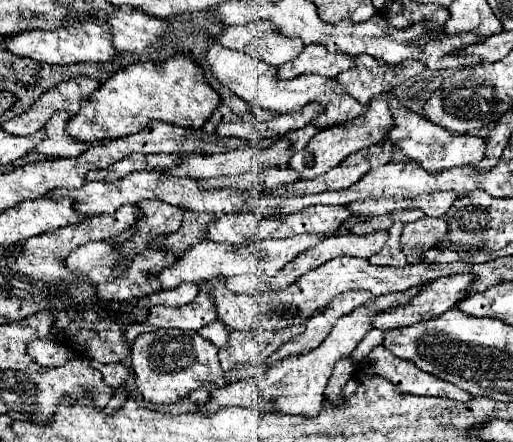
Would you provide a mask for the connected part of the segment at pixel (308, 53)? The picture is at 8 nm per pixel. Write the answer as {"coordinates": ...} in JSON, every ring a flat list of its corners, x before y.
{"coordinates":[[306,45,300,57,280,65,276,71,282,79,292,79,298,75,314,73,322,77,336,77,338,73,354,67,352,57,344,53,330,53,322,45]]}

